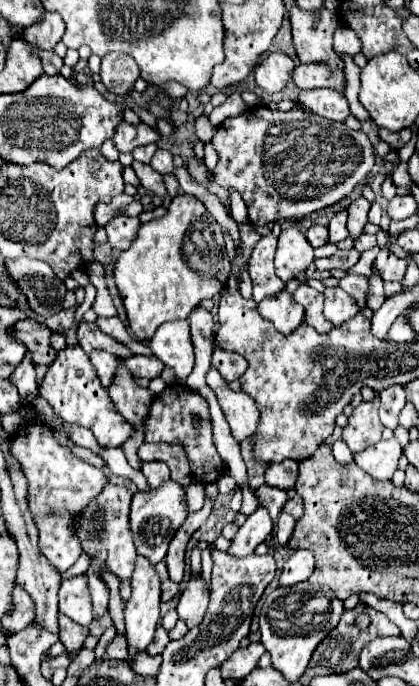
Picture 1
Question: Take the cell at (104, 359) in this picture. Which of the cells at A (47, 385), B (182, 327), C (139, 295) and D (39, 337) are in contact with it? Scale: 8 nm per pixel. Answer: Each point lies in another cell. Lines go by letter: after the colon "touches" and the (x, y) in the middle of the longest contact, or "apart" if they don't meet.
A: touches (96, 374)
B: apart
C: apart
D: apart

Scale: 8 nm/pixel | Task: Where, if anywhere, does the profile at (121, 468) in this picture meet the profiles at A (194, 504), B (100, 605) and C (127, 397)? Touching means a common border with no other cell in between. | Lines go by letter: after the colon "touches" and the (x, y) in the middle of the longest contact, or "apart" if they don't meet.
A: apart
B: apart
C: touches (127, 460)

